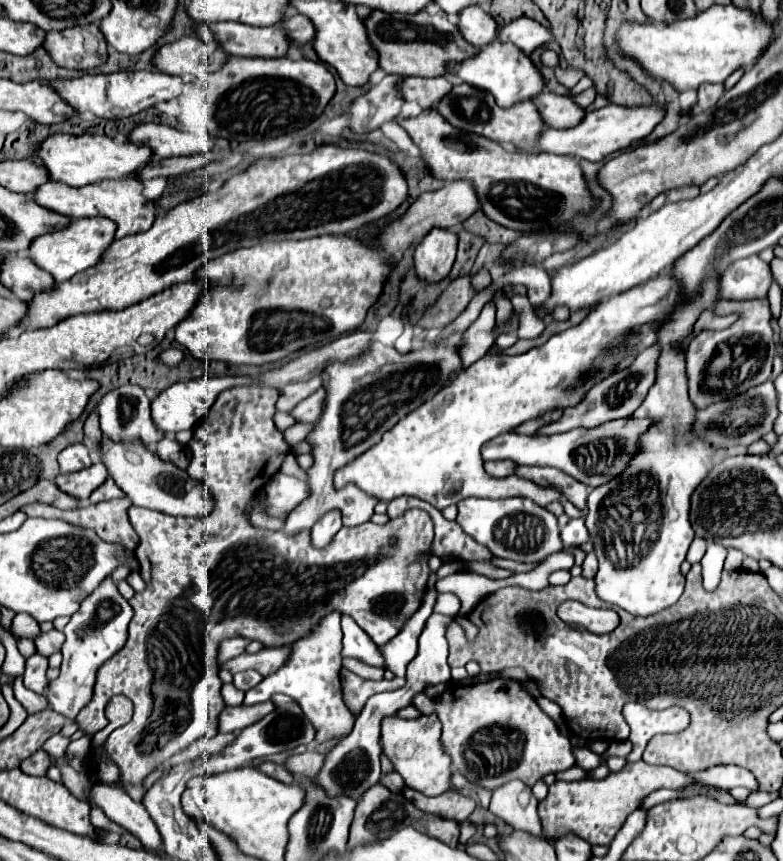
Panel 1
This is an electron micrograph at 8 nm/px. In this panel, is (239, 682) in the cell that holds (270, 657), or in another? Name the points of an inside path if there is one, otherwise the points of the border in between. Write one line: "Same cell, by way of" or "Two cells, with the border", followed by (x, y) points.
Two cells, with the border (234, 675), (236, 675), (237, 673), (245, 672), (246, 670), (255, 670), (256, 672), (259, 672), (260, 674), (262, 674), (262, 676), (265, 677)

